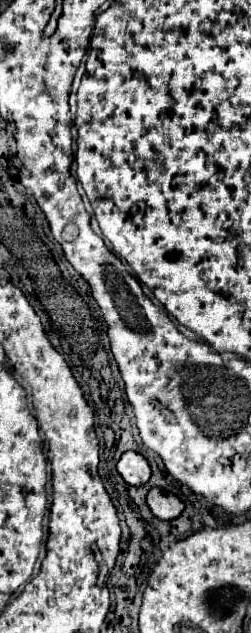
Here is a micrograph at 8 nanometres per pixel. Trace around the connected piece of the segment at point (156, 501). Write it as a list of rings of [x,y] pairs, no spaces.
[[[158,487],[150,489],[148,493],[148,507],[150,511],[162,519],[162,521],[170,521],[170,519],[176,519],[182,509],[184,509],[184,503],[176,497],[176,495],[170,495],[170,493],[164,493],[160,491]]]

